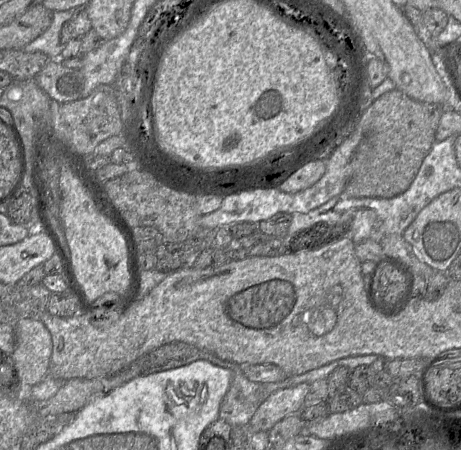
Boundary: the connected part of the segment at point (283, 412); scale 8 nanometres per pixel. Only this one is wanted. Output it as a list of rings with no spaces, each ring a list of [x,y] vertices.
[[[300,383],[272,393],[259,405],[250,419],[252,430],[268,432],[286,416],[300,413],[309,389],[309,383]]]

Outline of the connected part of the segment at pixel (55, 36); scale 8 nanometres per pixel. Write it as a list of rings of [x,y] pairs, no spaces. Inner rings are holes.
[[[74,9],[52,12],[52,23],[48,29],[39,35],[23,49],[26,52],[42,52],[49,58],[59,59],[65,45],[61,44],[60,31],[62,25],[73,16]]]

